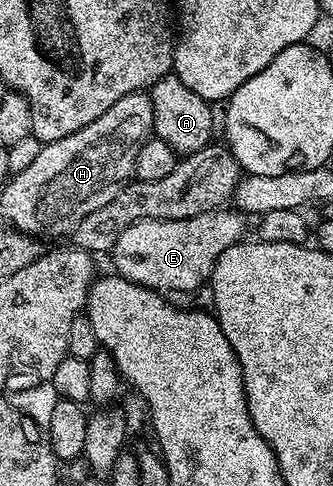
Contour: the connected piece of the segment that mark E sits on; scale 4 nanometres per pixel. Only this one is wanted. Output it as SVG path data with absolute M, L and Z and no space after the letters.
M228 207L211 209L209 213L190 219L139 221L118 235L110 254L116 268L113 270L127 281L147 289L165 294L192 293L211 282L218 255L245 236L244 221L245 214Z

